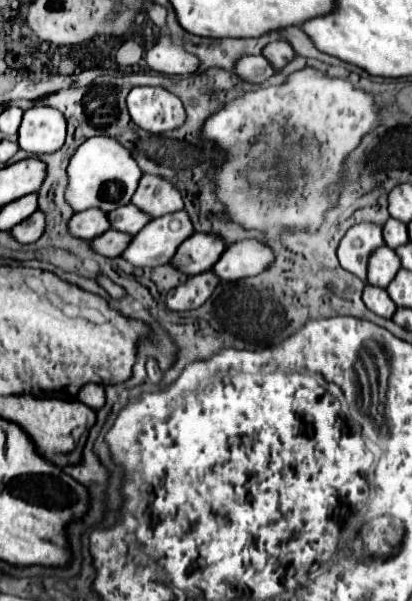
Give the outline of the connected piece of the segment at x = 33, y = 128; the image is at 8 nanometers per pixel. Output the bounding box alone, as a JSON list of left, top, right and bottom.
[19,108,65,156]

